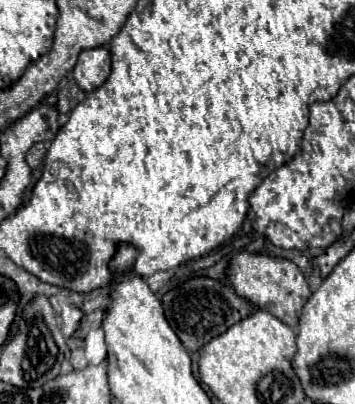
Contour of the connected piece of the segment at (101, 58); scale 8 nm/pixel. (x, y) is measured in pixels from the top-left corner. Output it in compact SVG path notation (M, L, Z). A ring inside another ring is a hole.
M100 46L100 48L84 50L78 56L78 62L76 62L72 72L74 72L76 84L82 90L92 92L92 90L100 88L110 74L110 52L108 52L108 48Z

